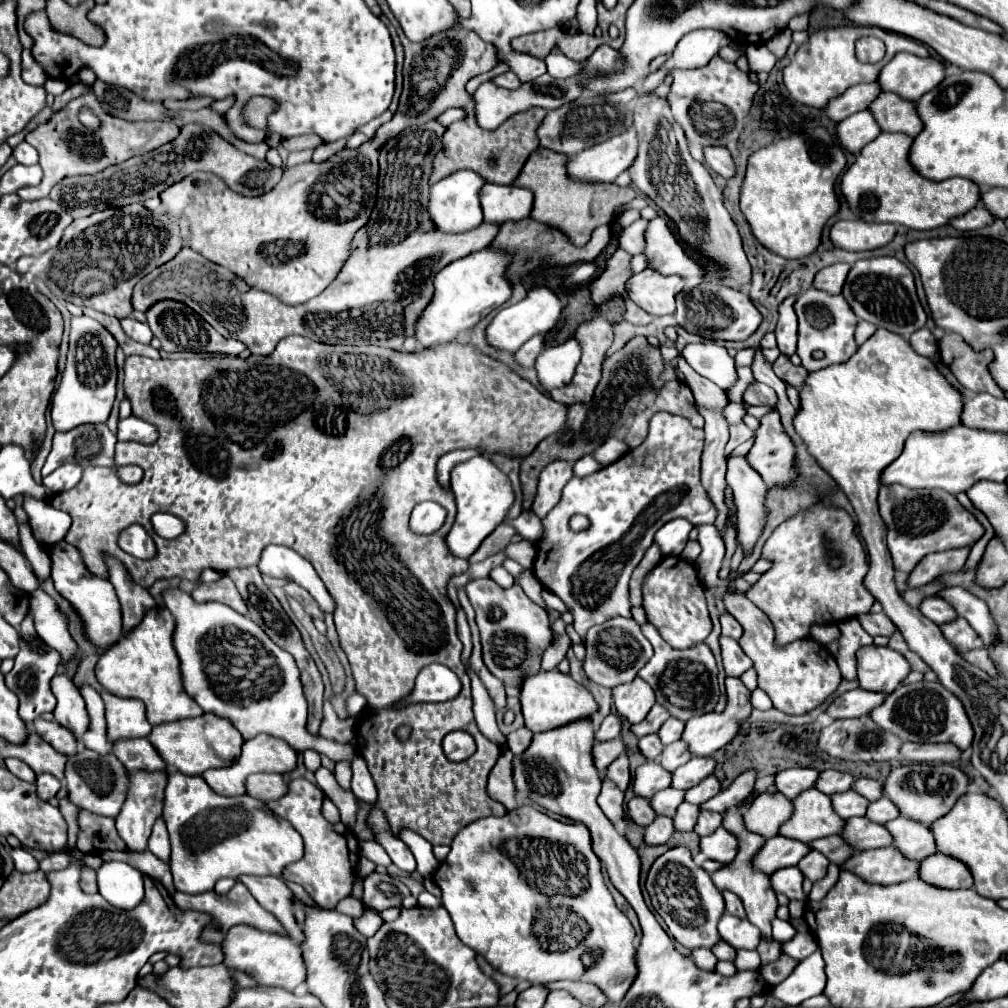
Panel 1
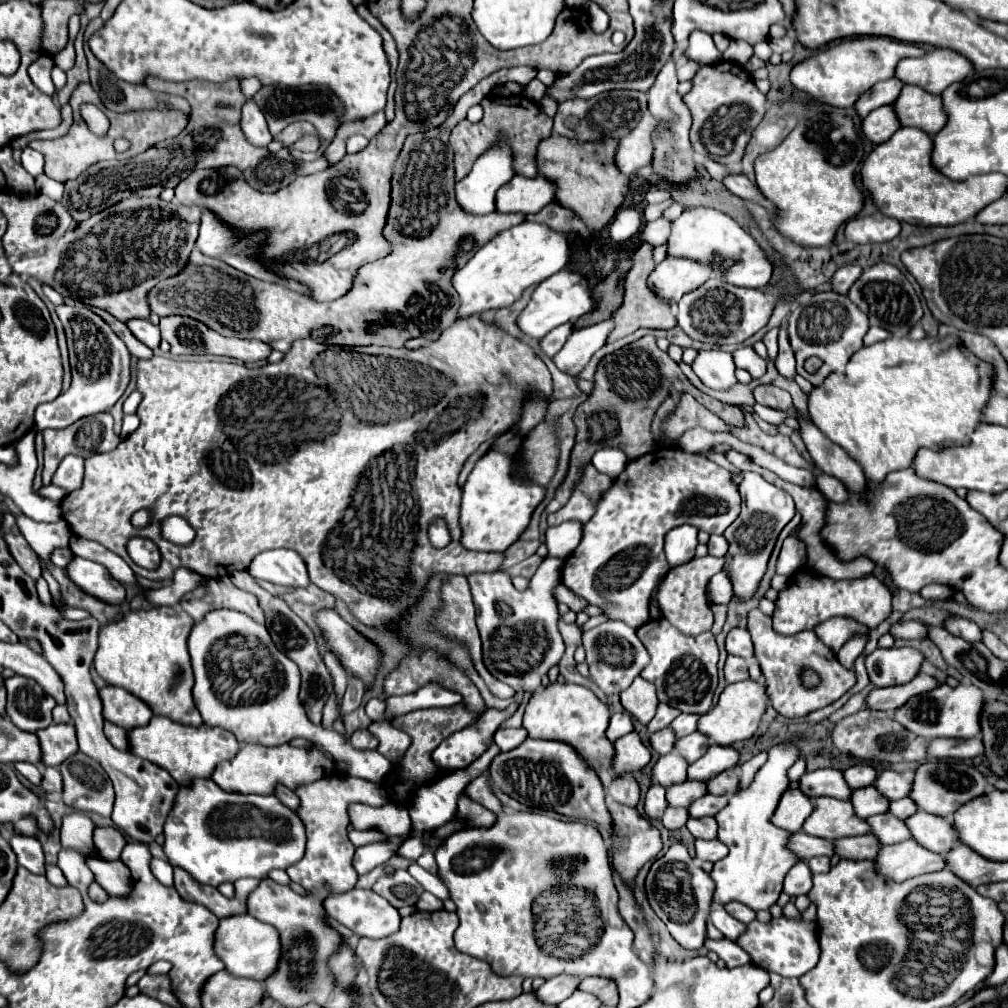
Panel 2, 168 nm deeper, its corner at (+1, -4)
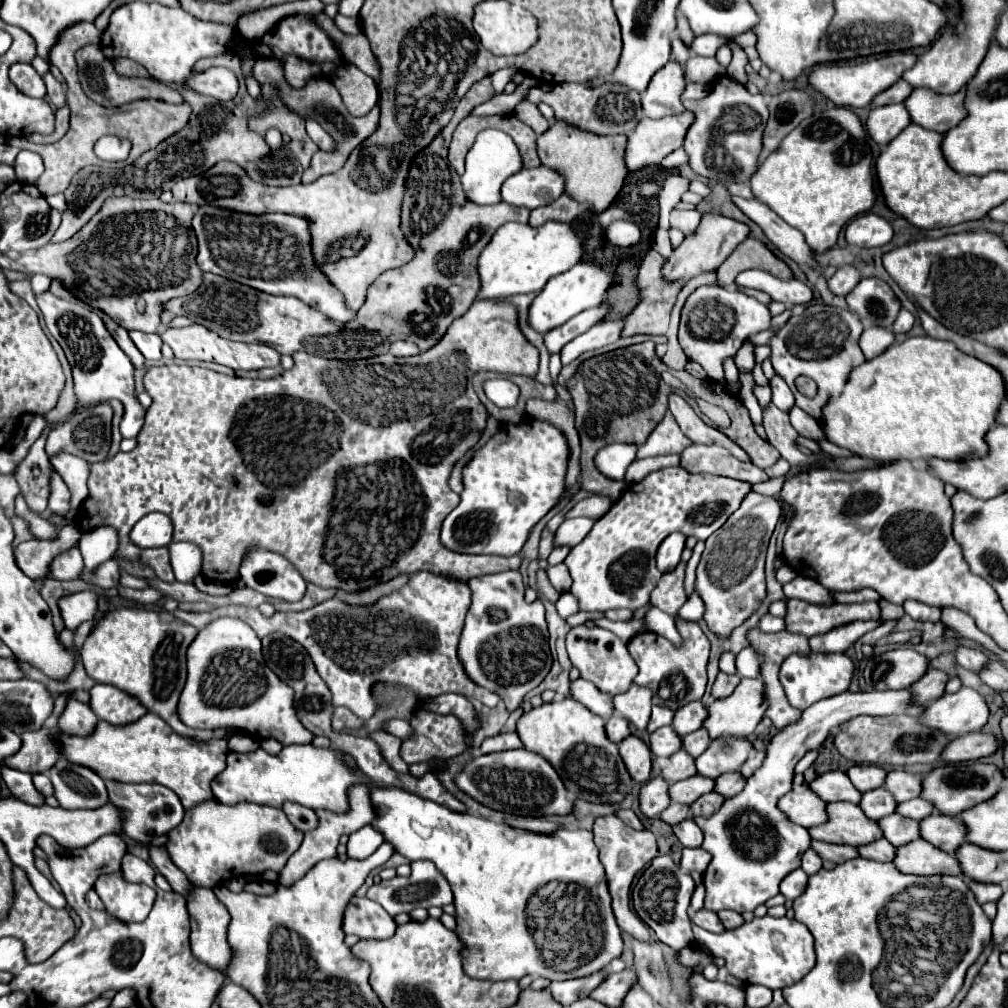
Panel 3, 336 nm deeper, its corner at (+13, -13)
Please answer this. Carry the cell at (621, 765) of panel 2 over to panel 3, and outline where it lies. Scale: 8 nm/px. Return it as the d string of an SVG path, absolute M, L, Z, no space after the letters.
M628 735L620 745L620 755L636 783L646 783L650 779L652 761L650 761L650 747L644 739L636 735Z

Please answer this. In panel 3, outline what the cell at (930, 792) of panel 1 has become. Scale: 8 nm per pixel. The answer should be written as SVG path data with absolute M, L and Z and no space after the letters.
M952 763L952 765L944 765L934 769L930 775L924 777L924 789L922 789L922 799L932 801L934 807L940 813L958 817L962 811L992 799L998 793L998 787L1004 783L1004 771L992 763Z

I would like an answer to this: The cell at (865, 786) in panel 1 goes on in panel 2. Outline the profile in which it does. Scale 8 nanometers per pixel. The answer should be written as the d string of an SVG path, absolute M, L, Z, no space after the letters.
M884 770L884 772L878 774L878 780L874 782L874 788L882 796L886 796L888 800L898 800L898 798L908 796L910 784L912 784L912 778L910 776L898 774L894 770Z

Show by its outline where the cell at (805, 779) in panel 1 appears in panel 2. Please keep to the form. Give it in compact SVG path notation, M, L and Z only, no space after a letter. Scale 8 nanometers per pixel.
M834 768L806 772L800 778L798 788L800 788L800 792L806 792L806 796L810 796L810 798L814 798L814 796L834 796L834 798L840 798L840 800L848 800L848 796L850 796L850 788L844 782L842 772L834 770Z

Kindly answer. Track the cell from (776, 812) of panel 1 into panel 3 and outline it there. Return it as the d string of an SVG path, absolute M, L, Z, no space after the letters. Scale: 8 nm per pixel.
M804 787L804 789L792 789L790 793L786 793L780 801L778 807L788 815L788 819L792 819L794 823L802 825L808 829L822 825L828 821L828 813L826 813L826 805L812 789Z

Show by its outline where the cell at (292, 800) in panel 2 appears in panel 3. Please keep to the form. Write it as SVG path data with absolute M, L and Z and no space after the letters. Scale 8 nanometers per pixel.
M290 801L284 803L282 809L284 809L286 817L292 821L292 825L294 825L296 829L300 829L302 833L318 827L318 815L316 815L312 809L302 807L302 805L298 805L298 803L290 803Z

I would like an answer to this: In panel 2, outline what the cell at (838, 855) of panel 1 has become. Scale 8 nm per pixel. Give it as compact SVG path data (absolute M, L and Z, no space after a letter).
M854 836L854 838L842 838L834 842L834 854L842 860L872 860L880 850L880 844L874 836Z

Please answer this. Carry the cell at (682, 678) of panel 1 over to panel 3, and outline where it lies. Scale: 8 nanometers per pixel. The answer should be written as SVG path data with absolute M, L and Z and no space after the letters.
M680 619L676 623L678 633L684 639L682 647L674 647L668 639L656 635L656 633L640 633L628 643L628 651L634 657L636 665L640 667L640 673L636 675L634 683L650 687L654 691L654 705L662 705L668 709L678 709L690 701L702 699L706 689L706 663L710 653L710 643L698 623Z

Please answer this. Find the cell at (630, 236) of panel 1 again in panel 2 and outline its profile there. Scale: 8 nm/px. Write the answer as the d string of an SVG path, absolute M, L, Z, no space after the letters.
M658 218L658 220L654 220L654 222L646 222L644 228L640 230L638 238L640 238L642 242L650 244L652 248L656 248L656 246L660 246L660 244L666 242L668 234L670 234L670 220Z

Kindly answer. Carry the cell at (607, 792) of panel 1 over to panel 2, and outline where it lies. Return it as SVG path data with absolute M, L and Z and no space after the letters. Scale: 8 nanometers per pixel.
M606 798L606 806L608 806L608 812L612 814L612 820L614 820L614 840L612 840L614 868L622 874L624 884L630 886L630 884L634 884L636 872L638 872L650 858L654 858L654 856L660 852L660 848L662 848L660 832L650 824L650 820L642 818L636 808L618 804L618 802L614 802L612 798Z

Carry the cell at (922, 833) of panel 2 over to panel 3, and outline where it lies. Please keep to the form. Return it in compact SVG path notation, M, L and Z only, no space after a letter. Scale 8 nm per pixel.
M932 813L920 821L922 837L942 851L954 853L966 841L966 825L958 817Z

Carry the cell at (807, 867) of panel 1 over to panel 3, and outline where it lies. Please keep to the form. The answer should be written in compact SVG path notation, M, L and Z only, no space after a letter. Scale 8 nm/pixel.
M810 847L804 855L802 855L802 869L808 873L808 875L814 875L818 873L822 867L822 859L818 857L818 853L814 853L814 849Z

